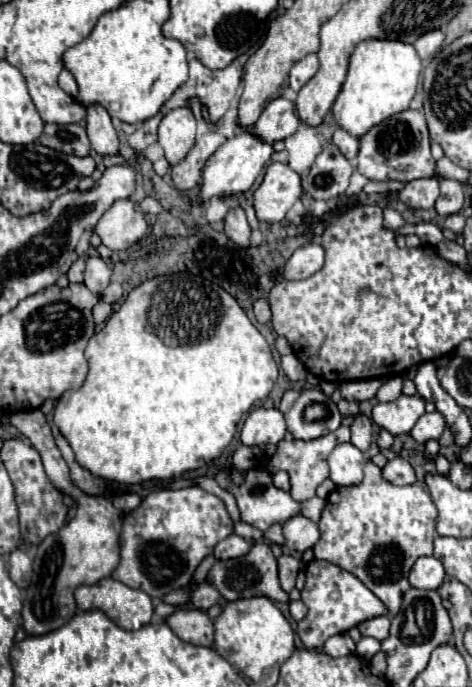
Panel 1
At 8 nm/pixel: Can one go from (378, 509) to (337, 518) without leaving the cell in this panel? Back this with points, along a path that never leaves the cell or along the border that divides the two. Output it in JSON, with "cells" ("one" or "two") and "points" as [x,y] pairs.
{"cells":"one","points":[[345,502]]}

